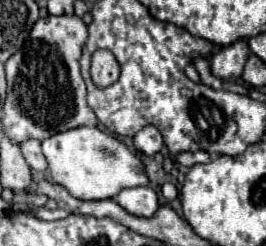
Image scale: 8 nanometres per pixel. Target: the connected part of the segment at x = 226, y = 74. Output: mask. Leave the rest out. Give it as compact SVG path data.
M243 40L221 48L211 58L211 64L209 64L211 74L221 80L237 80L243 72L247 54L249 54L249 46Z

